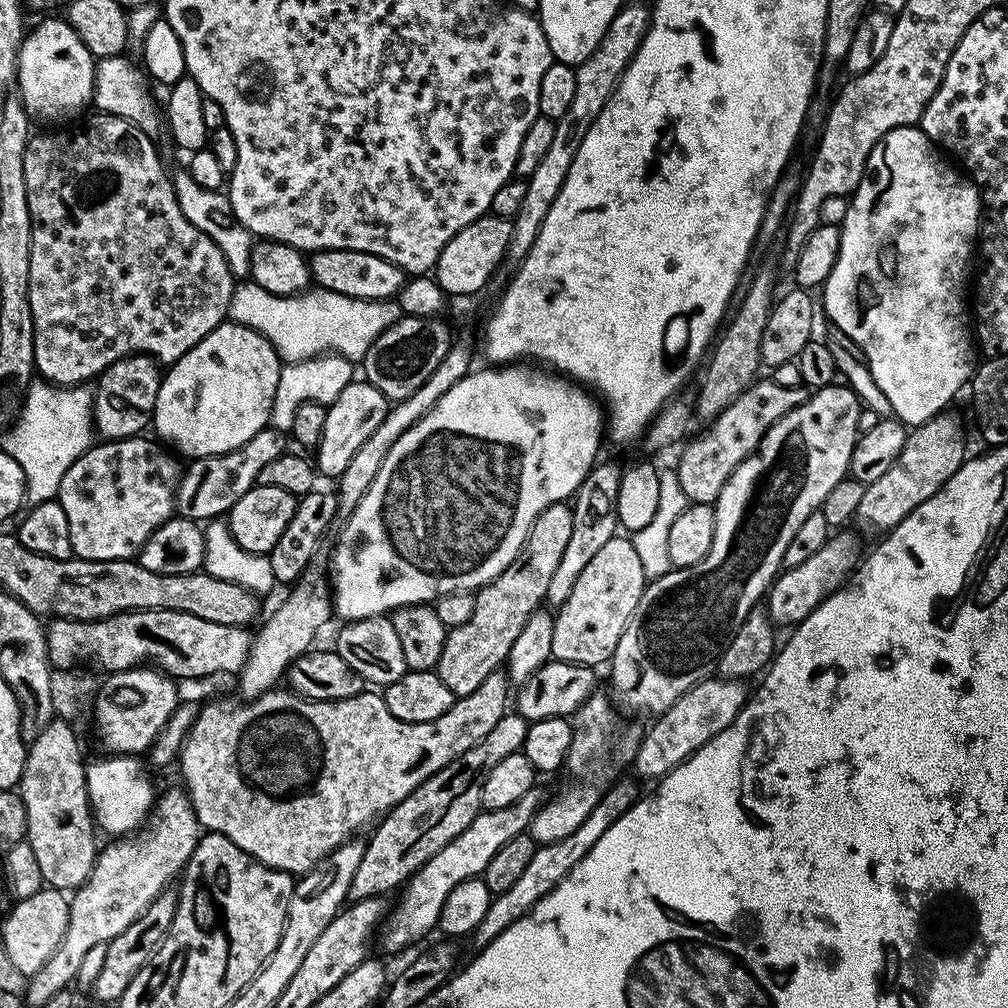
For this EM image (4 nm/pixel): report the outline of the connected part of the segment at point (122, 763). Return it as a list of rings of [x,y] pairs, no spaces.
[[[109,755],[108,760],[96,760],[87,765],[88,798],[91,814],[101,833],[109,832],[109,837],[120,838],[131,834],[147,821],[154,803],[152,780],[148,772],[140,768],[136,756]]]

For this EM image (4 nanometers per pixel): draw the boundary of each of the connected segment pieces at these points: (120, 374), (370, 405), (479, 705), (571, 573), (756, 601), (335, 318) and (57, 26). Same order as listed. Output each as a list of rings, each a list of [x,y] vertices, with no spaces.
[[[143,354],[124,356],[100,373],[94,384],[92,397],[92,423],[97,433],[101,432],[104,440],[124,440],[127,436],[138,436],[152,423],[154,402],[158,402],[158,390],[162,379],[162,368],[152,357]]]
[[[353,382],[338,394],[335,402],[327,405],[324,414],[324,429],[320,435],[320,442],[314,449],[314,464],[319,475],[338,478],[346,466],[350,466],[350,458],[358,454],[358,446],[382,426],[382,418],[386,418],[390,401],[373,384],[367,382]]]
[[[497,670],[490,674],[490,678],[486,678],[486,682],[482,682],[482,686],[478,686],[478,690],[474,690],[474,694],[466,694],[459,697],[450,706],[450,710],[446,710],[446,714],[442,714],[442,718],[434,718],[434,722],[402,722],[398,718],[394,718],[394,714],[390,714],[390,710],[386,706],[383,695],[376,690],[365,690],[360,692],[356,697],[346,698],[345,700],[309,700],[305,696],[297,695],[292,690],[285,690],[286,692],[280,692],[281,690],[273,690],[270,692],[263,692],[262,695],[249,699],[247,702],[240,702],[237,708],[228,708],[228,704],[224,700],[216,700],[213,704],[208,704],[204,709],[200,708],[196,712],[196,720],[192,723],[192,729],[188,732],[188,737],[184,740],[184,745],[180,747],[180,755],[178,757],[178,765],[180,764],[180,772],[184,775],[184,781],[182,781],[183,787],[188,793],[190,802],[194,806],[194,814],[198,818],[201,829],[209,832],[217,832],[222,834],[226,838],[230,838],[230,842],[234,842],[234,846],[238,846],[242,850],[246,850],[246,854],[250,854],[260,864],[265,864],[271,868],[276,868],[280,872],[291,872],[293,874],[303,874],[309,872],[318,862],[322,862],[322,858],[326,858],[332,853],[338,846],[342,846],[346,841],[353,839],[364,827],[367,829],[373,822],[379,821],[387,812],[390,811],[398,802],[402,802],[411,794],[418,785],[422,782],[426,782],[426,778],[430,778],[438,770],[442,770],[450,762],[454,762],[454,758],[458,758],[462,754],[466,754],[466,750],[470,750],[475,744],[480,744],[482,738],[486,738],[486,734],[490,734],[490,730],[494,730],[494,725],[498,723],[498,718],[502,718],[504,713],[509,711],[510,708],[510,692],[508,696],[508,690],[510,690],[510,683],[507,675],[503,671]]]
[[[597,463],[586,479],[580,483],[574,503],[571,505],[574,518],[574,530],[570,530],[570,542],[566,542],[566,551],[562,554],[562,562],[554,570],[554,578],[550,578],[550,590],[547,603],[559,606],[570,598],[570,590],[574,590],[574,582],[578,582],[578,574],[586,570],[586,565],[606,542],[618,532],[618,490],[620,489],[621,469],[612,464]]]
[[[829,386],[813,391],[808,400],[802,402],[802,406],[790,410],[774,426],[770,426],[770,430],[764,435],[762,442],[740,463],[738,470],[734,470],[734,474],[730,474],[726,486],[722,486],[722,494],[718,494],[714,505],[716,510],[714,542],[710,546],[710,554],[706,554],[706,558],[702,558],[702,562],[698,562],[694,566],[673,568],[672,571],[662,574],[662,578],[648,580],[644,585],[642,598],[614,650],[610,661],[610,669],[612,668],[612,692],[610,691],[610,696],[621,713],[652,712],[651,714],[659,714],[665,712],[679,696],[686,694],[686,690],[690,690],[698,682],[709,679],[719,669],[722,654],[728,649],[728,643],[732,641],[732,636],[738,630],[738,626],[742,626],[746,614],[750,614],[750,610],[761,603],[762,597],[772,587],[773,580],[781,571],[786,546],[790,546],[790,538],[794,538],[798,526],[802,526],[802,522],[806,522],[806,518],[810,518],[810,514],[819,509],[820,504],[826,498],[826,494],[830,494],[830,490],[834,490],[834,486],[838,486],[838,482],[849,475],[848,463],[856,445],[861,409],[860,399],[849,387]]]
[[[251,282],[237,283],[232,289],[228,316],[262,334],[274,346],[281,361],[293,364],[325,354],[339,354],[353,362],[363,361],[366,350],[394,322],[401,318],[399,299],[363,300],[334,294],[319,286],[309,287],[295,296],[270,294]]]
[[[67,19],[44,20],[33,32],[31,29],[18,54],[18,86],[29,117],[45,120],[48,126],[64,126],[75,116],[83,117],[84,107],[93,103],[96,61]]]

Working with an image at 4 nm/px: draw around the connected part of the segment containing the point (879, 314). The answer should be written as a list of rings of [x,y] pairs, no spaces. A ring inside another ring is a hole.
[[[909,126],[907,128],[895,128],[887,132],[884,137],[874,146],[874,150],[870,150],[870,154],[866,158],[866,166],[864,167],[864,173],[862,178],[858,182],[855,192],[852,193],[848,201],[848,209],[846,210],[846,218],[843,224],[839,225],[840,229],[840,249],[838,250],[838,262],[834,262],[834,270],[830,270],[830,278],[826,278],[826,282],[822,285],[822,297],[824,302],[824,316],[827,319],[832,319],[832,324],[841,332],[842,335],[848,336],[847,338],[855,347],[861,349],[864,354],[865,363],[874,374],[874,382],[877,383],[882,389],[882,394],[886,398],[890,399],[891,408],[893,415],[896,418],[900,418],[904,423],[908,424],[909,427],[916,427],[920,424],[925,424],[930,418],[939,415],[945,408],[950,400],[959,392],[960,388],[967,385],[967,382],[972,378],[974,374],[974,354],[976,355],[976,342],[972,331],[972,322],[970,319],[970,308],[966,306],[966,282],[970,280],[970,272],[968,276],[968,263],[973,263],[974,260],[974,245],[977,243],[980,234],[980,217],[982,215],[982,205],[980,203],[980,189],[972,183],[971,179],[967,175],[955,172],[946,161],[943,160],[945,157],[942,155],[941,149],[937,148],[933,144],[932,140],[924,131],[918,126]]]

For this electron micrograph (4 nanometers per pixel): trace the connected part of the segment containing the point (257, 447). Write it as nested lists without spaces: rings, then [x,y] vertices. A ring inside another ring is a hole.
[[[275,427],[263,428],[250,442],[238,446],[238,450],[218,454],[217,456],[198,456],[191,461],[189,468],[183,469],[180,484],[176,487],[175,511],[188,520],[211,522],[223,517],[246,494],[246,490],[255,488],[262,469],[274,458],[284,455],[286,451],[285,433],[277,432]]]

